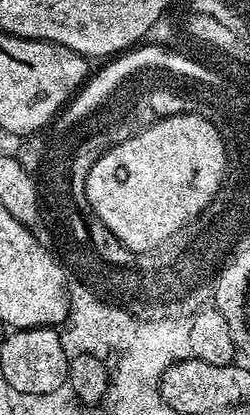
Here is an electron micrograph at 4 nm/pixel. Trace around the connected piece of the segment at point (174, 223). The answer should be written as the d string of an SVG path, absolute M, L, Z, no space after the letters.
M183 113L159 118L127 135L123 143L109 146L86 177L86 193L96 217L124 241L129 251L143 253L189 226L224 187L226 172L226 147L221 133L203 114Z

